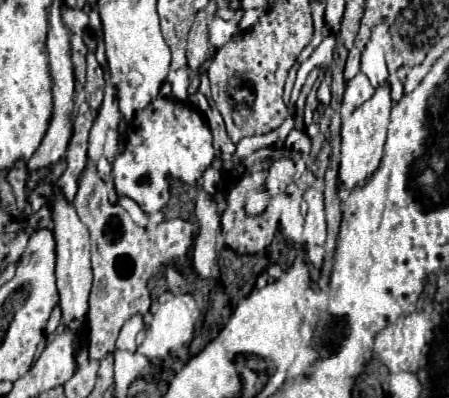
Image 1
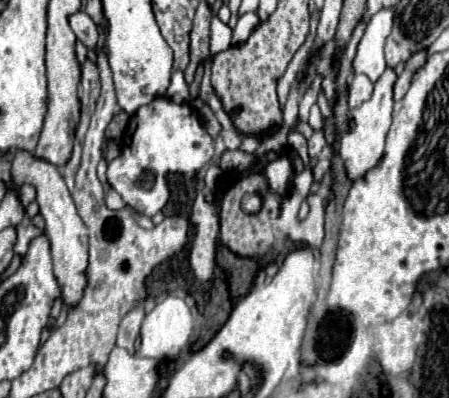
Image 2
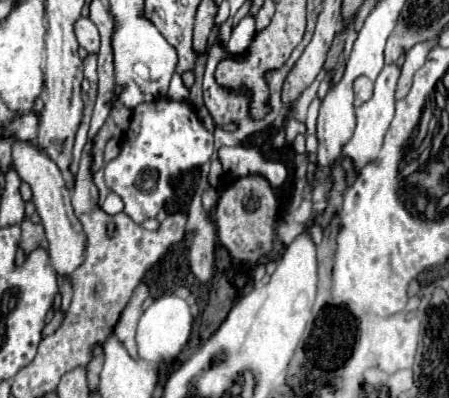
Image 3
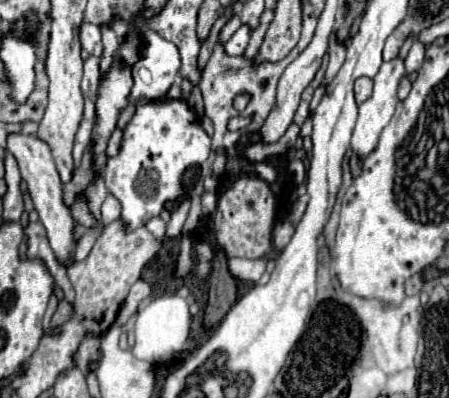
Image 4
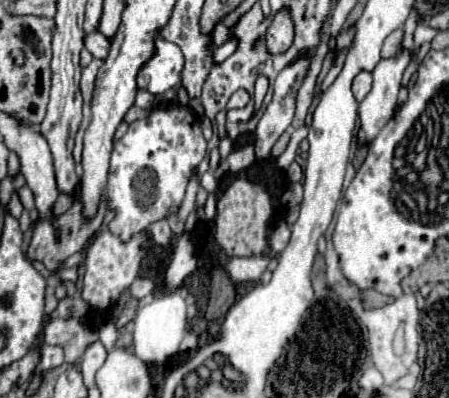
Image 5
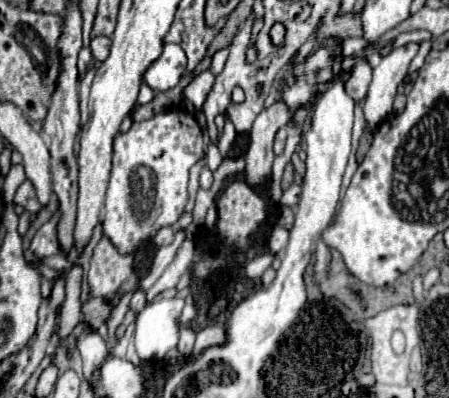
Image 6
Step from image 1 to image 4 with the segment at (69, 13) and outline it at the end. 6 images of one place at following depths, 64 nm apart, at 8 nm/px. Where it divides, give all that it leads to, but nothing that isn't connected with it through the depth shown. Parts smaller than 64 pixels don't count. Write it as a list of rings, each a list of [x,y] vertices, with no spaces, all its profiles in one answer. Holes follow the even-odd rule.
[[[82,22],[80,26],[80,44],[86,52],[100,56],[102,52],[102,42],[100,42],[100,28],[90,22]]]

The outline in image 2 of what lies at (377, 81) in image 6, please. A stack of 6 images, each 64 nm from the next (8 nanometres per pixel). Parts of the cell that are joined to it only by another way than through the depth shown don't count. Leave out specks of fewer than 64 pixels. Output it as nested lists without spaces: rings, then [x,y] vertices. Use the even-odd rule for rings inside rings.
[[[386,68],[386,72],[374,84],[372,98],[348,114],[352,128],[342,130],[338,150],[340,150],[340,158],[344,158],[344,168],[346,168],[346,176],[350,182],[362,178],[368,170],[372,170],[384,154],[384,138],[386,138],[390,122],[392,122],[392,104],[394,104],[392,86],[394,86],[394,80],[396,80],[396,72],[392,68]]]

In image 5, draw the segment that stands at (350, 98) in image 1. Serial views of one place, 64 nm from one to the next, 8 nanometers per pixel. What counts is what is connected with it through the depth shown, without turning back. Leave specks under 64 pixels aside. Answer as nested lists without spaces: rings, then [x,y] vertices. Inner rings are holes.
[[[368,72],[358,74],[356,80],[354,80],[354,84],[352,84],[352,92],[354,92],[356,100],[358,100],[358,102],[364,100],[364,96],[366,96],[370,90],[372,90],[372,76],[370,76]]]

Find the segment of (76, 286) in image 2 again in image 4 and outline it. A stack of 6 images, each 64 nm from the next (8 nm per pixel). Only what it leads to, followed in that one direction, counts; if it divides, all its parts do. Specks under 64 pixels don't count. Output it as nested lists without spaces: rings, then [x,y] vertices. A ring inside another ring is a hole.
[[[10,134],[8,136],[8,152],[14,154],[16,162],[18,162],[18,168],[20,168],[20,174],[22,174],[22,180],[28,184],[28,192],[30,192],[30,198],[34,202],[34,208],[36,212],[40,214],[40,222],[44,224],[46,228],[46,234],[48,234],[48,240],[50,240],[50,246],[56,254],[56,258],[60,260],[60,264],[64,268],[70,268],[74,264],[74,252],[76,252],[76,238],[74,238],[74,228],[76,228],[76,222],[72,218],[72,212],[70,208],[64,204],[62,200],[62,180],[60,180],[60,174],[56,170],[56,164],[52,160],[52,154],[50,154],[50,148],[38,140],[36,136],[30,136],[30,134]]]

